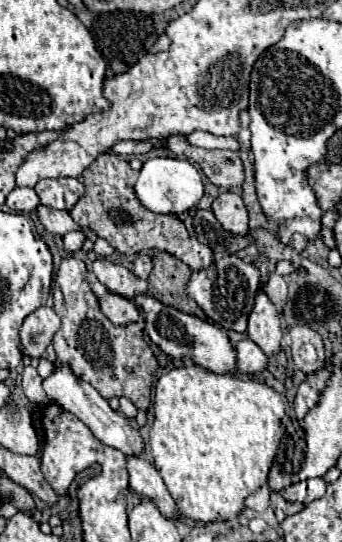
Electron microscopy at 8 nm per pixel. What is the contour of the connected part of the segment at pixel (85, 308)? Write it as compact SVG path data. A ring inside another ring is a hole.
M67 257L61 261L53 283L53 309L61 317L61 327L53 337L57 361L71 363L75 375L91 383L103 399L127 397L137 409L147 409L151 403L151 381L157 371L157 359L145 339L143 319L127 327L111 325L101 313L99 301L85 275L85 263L79 257Z

